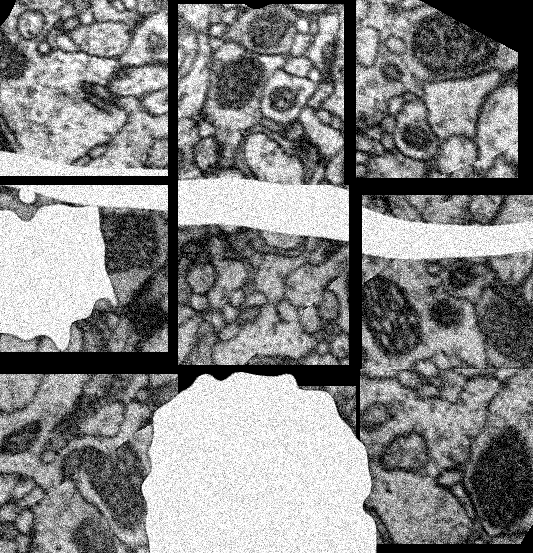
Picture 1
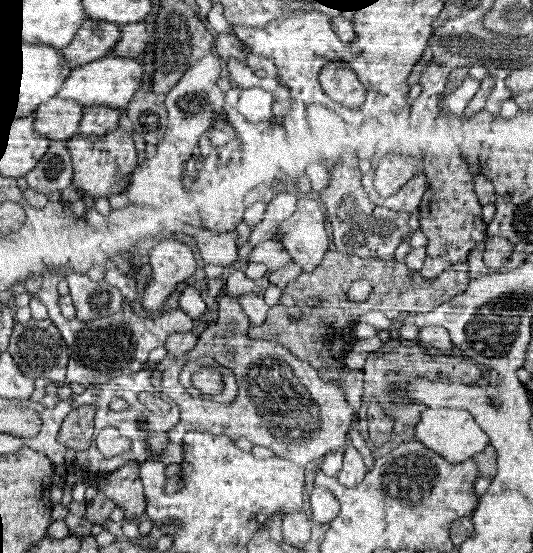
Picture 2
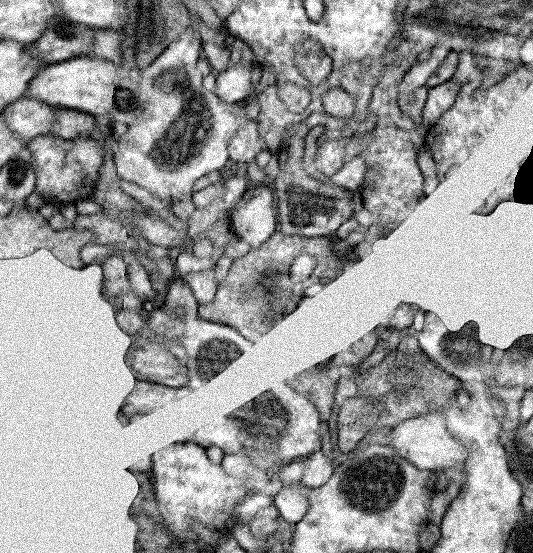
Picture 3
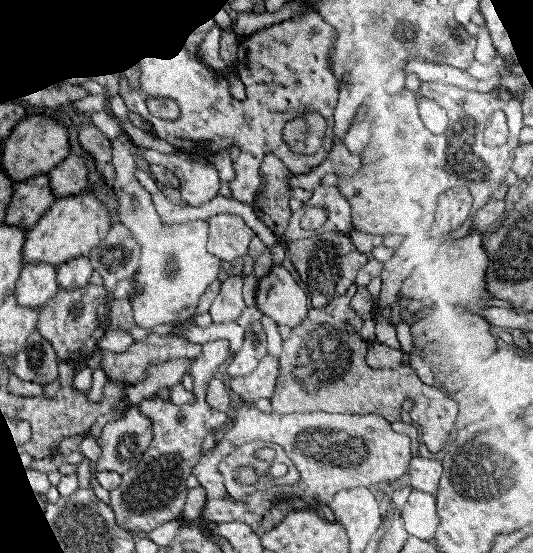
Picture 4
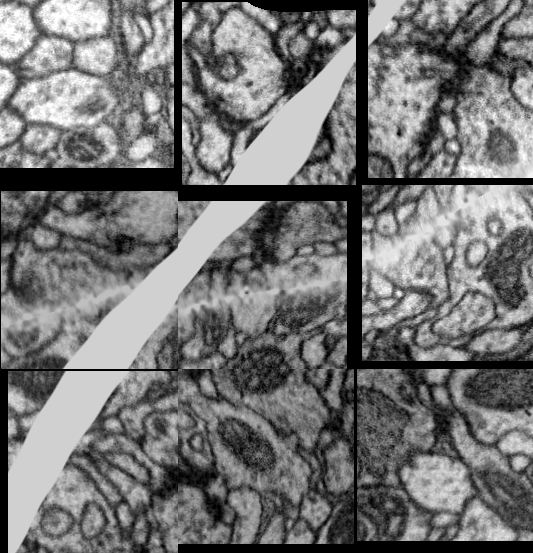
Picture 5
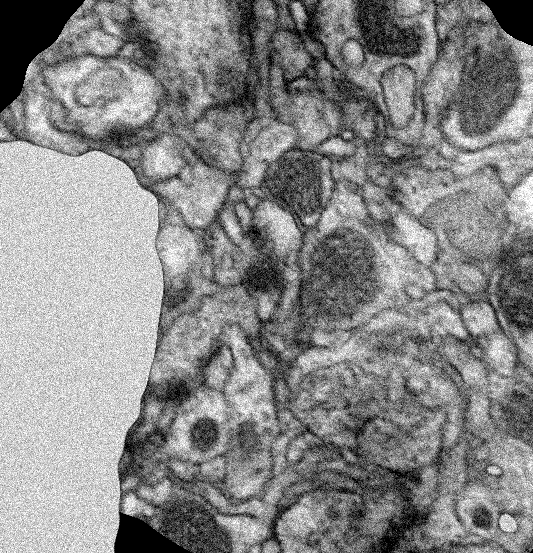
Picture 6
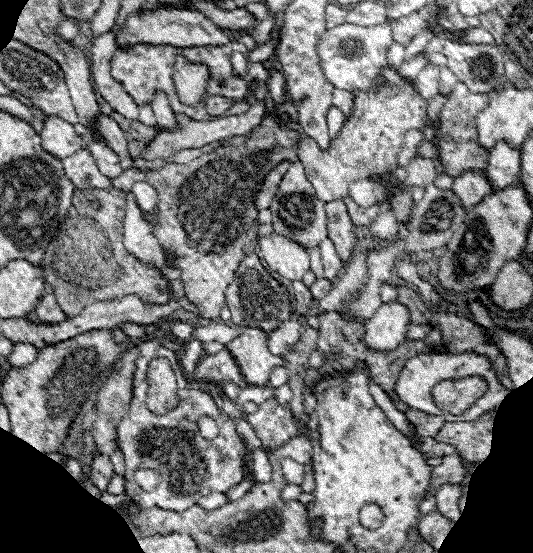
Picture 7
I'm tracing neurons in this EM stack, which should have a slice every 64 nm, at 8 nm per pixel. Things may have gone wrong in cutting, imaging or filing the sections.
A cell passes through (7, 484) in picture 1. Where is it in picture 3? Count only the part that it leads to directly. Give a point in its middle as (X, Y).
(530, 406)

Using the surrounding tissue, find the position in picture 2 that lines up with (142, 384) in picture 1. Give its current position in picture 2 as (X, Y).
(378, 326)

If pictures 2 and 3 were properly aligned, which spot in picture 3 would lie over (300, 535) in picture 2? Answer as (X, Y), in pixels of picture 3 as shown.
(267, 541)

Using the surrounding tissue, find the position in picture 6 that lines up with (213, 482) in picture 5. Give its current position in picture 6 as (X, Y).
(389, 394)

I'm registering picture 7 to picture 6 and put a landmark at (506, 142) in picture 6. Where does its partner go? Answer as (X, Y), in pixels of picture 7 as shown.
(54, 339)

